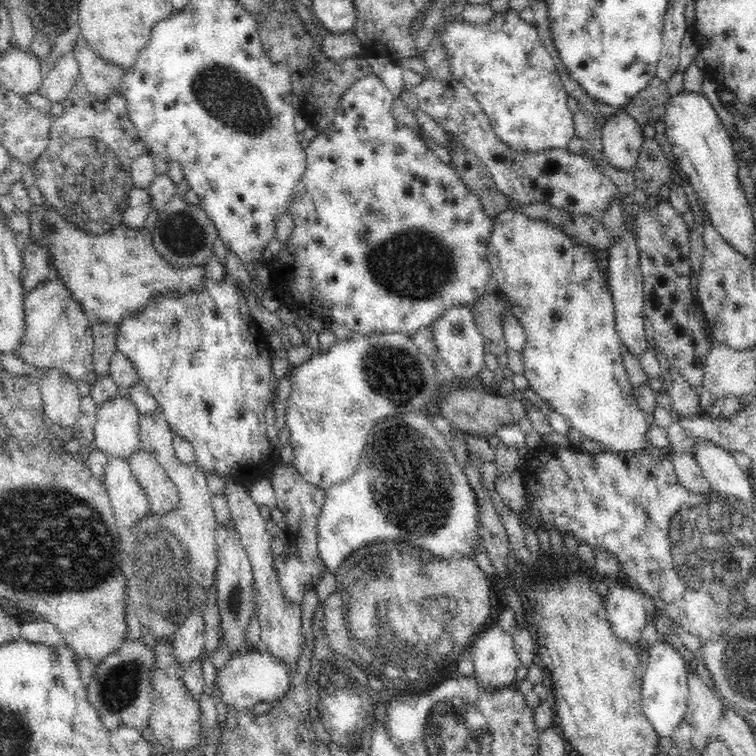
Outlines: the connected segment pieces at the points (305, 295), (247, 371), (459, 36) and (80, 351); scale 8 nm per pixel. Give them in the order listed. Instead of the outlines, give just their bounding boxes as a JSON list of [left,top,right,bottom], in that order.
[[266,70,494,335],[117,277,276,488],[444,9,575,151],[17,276,93,380]]

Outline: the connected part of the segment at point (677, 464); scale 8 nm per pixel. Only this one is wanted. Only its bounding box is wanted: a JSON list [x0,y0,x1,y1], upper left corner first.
[670,452,712,495]

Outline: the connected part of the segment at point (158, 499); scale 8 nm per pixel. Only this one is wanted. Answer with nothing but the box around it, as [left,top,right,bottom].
[129,451,180,515]

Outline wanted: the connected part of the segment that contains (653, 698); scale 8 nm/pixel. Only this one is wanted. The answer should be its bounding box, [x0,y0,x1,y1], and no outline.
[642,635,691,737]

